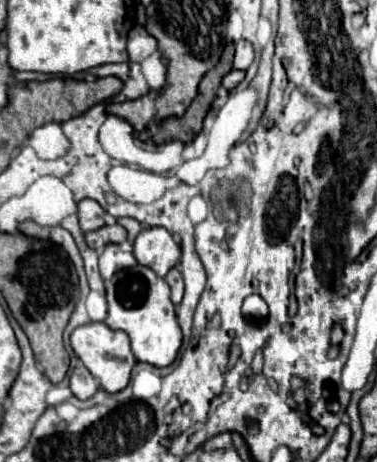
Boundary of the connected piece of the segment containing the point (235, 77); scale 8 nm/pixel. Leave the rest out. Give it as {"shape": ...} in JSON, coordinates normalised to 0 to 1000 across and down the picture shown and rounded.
{"shape":[[[615,149],[610,158],[599,158],[599,167],[589,167],[589,188],[615,197],[637,175],[647,171],[647,154],[631,154],[631,149]]]}

